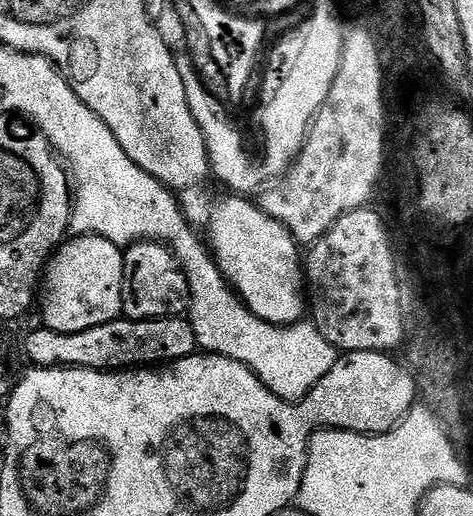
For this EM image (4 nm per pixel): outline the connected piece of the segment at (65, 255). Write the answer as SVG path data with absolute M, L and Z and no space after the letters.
M73 236L48 259L42 278L44 321L55 333L81 333L117 320L122 313L122 257L119 252L96 253L97 242Z

